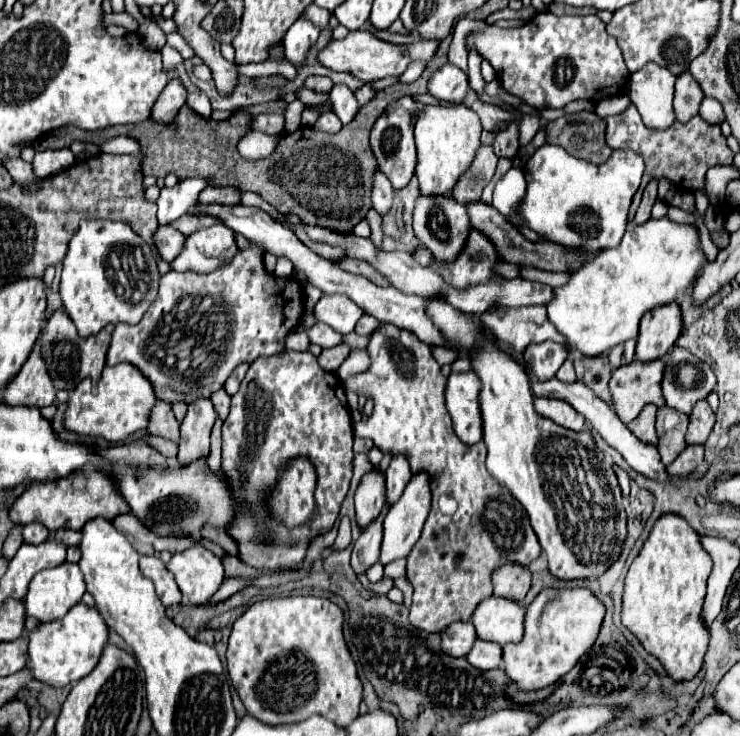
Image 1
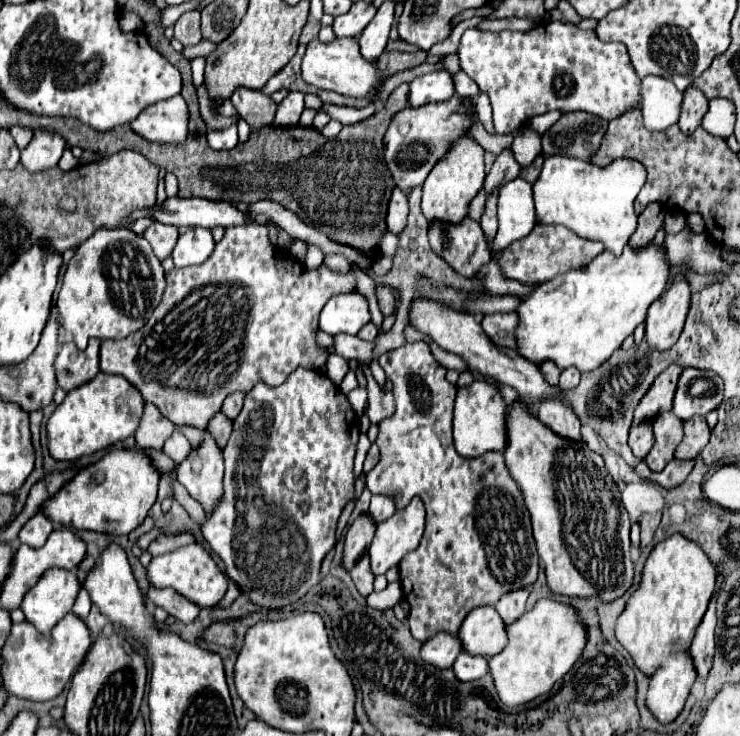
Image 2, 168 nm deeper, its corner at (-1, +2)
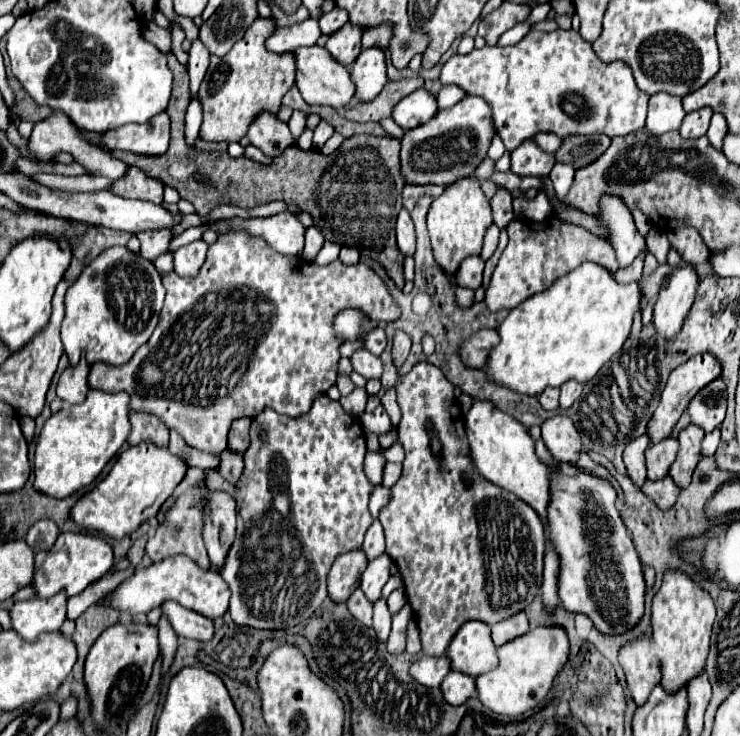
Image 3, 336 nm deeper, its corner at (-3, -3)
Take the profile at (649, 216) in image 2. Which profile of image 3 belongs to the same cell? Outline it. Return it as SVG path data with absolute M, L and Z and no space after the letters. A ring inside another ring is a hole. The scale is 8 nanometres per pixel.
M646 253L638 255L630 267L626 267L626 269L618 269L618 271L614 273L616 281L620 281L620 283L640 283L640 279L642 279L644 255L646 255Z

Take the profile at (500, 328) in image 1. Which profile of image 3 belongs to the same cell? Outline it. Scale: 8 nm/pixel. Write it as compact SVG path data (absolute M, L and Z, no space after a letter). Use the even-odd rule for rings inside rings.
M480 329L460 345L460 359L470 369L482 369L488 351L498 343L496 329Z

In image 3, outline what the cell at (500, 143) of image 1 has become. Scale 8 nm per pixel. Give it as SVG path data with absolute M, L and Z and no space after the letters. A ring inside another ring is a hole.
M498 189L494 199L490 201L492 205L492 213L494 213L494 223L500 227L500 229L506 229L506 225L514 219L514 213L512 213L512 195L510 191L506 189Z

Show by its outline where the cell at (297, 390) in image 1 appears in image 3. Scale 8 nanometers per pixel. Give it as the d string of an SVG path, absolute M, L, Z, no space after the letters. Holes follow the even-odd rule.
M320 395L316 397L316 401L312 403L312 409L298 417L298 419L290 419L284 417L272 409L266 409L264 413L260 413L256 419L252 419L252 427L250 427L250 449L244 455L244 473L240 483L236 485L236 511L238 511L238 529L236 529L236 539L234 545L226 557L226 565L222 569L222 577L228 583L230 591L232 591L232 599L230 599L230 615L232 621L240 627L252 627L252 629L288 629L288 627L296 627L302 625L306 619L310 619L314 615L314 611L322 605L322 601L328 597L326 593L326 577L328 571L334 563L334 559L342 553L348 551L356 551L362 547L364 541L364 533L368 531L368 527L372 525L374 517L368 511L368 501L372 495L374 485L368 481L366 473L364 473L364 455L366 455L366 441L364 441L364 431L362 425L356 423L356 419L352 415L348 415L342 405L338 401L328 399L328 395ZM284 497L288 499L288 511L280 513L280 505L284 503Z

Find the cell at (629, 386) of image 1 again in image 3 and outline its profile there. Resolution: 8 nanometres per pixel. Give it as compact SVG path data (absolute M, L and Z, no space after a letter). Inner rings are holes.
M700 353L692 359L688 359L684 365L680 365L678 369L672 371L670 379L668 379L668 385L662 393L662 399L660 399L660 405L652 417L652 421L648 423L648 437L652 443L656 441L662 441L664 437L668 437L676 425L676 421L680 419L680 415L684 413L684 409L688 407L688 401L692 401L692 397L704 387L708 385L710 381L718 379L720 377L720 361L716 361L716 357L712 357L712 353Z

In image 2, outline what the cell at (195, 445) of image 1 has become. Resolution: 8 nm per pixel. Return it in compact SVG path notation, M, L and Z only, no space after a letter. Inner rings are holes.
M202 430L202 444L192 448L188 458L178 466L178 482L190 492L192 498L202 502L206 512L212 512L212 506L222 496L222 476L224 462L222 450L218 448L210 430Z

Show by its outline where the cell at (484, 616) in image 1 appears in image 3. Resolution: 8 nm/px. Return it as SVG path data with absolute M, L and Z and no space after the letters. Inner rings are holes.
M468 621L456 633L446 649L450 669L476 677L496 667L496 647L490 637L490 627L482 621Z

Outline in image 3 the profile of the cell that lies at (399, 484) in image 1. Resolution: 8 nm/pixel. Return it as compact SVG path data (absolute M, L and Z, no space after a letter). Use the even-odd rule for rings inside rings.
M376 519L374 525L376 527L370 527L366 533L366 541L364 541L366 545L362 545L362 551L366 553L368 561L372 561L372 559L380 557L380 553L384 553L384 533L382 533L382 527L378 527L380 521Z

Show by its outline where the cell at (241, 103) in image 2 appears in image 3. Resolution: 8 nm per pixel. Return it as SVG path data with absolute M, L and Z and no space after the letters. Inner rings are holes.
M262 113L252 121L248 139L268 157L278 157L288 145L292 145L292 135L288 125L282 123L278 117L272 117L270 113Z

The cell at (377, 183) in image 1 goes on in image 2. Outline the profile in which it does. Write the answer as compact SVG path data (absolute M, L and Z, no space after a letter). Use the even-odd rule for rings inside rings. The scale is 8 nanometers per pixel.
M394 188L392 196L390 196L390 204L388 204L386 228L390 232L398 234L406 224L406 216L408 216L408 198L400 188Z

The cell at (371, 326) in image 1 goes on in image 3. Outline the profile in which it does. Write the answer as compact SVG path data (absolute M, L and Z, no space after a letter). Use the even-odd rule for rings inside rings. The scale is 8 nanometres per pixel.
M382 327L374 329L372 333L368 333L366 337L366 349L374 355L382 355L382 351L386 349L386 333Z

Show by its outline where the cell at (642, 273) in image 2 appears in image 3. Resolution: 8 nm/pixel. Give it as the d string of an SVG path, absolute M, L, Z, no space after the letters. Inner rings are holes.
M596 263L580 265L544 293L530 297L508 313L498 327L500 343L488 353L486 381L530 397L538 397L546 387L560 387L570 379L590 381L624 345L640 303L638 283L620 285L604 267Z

